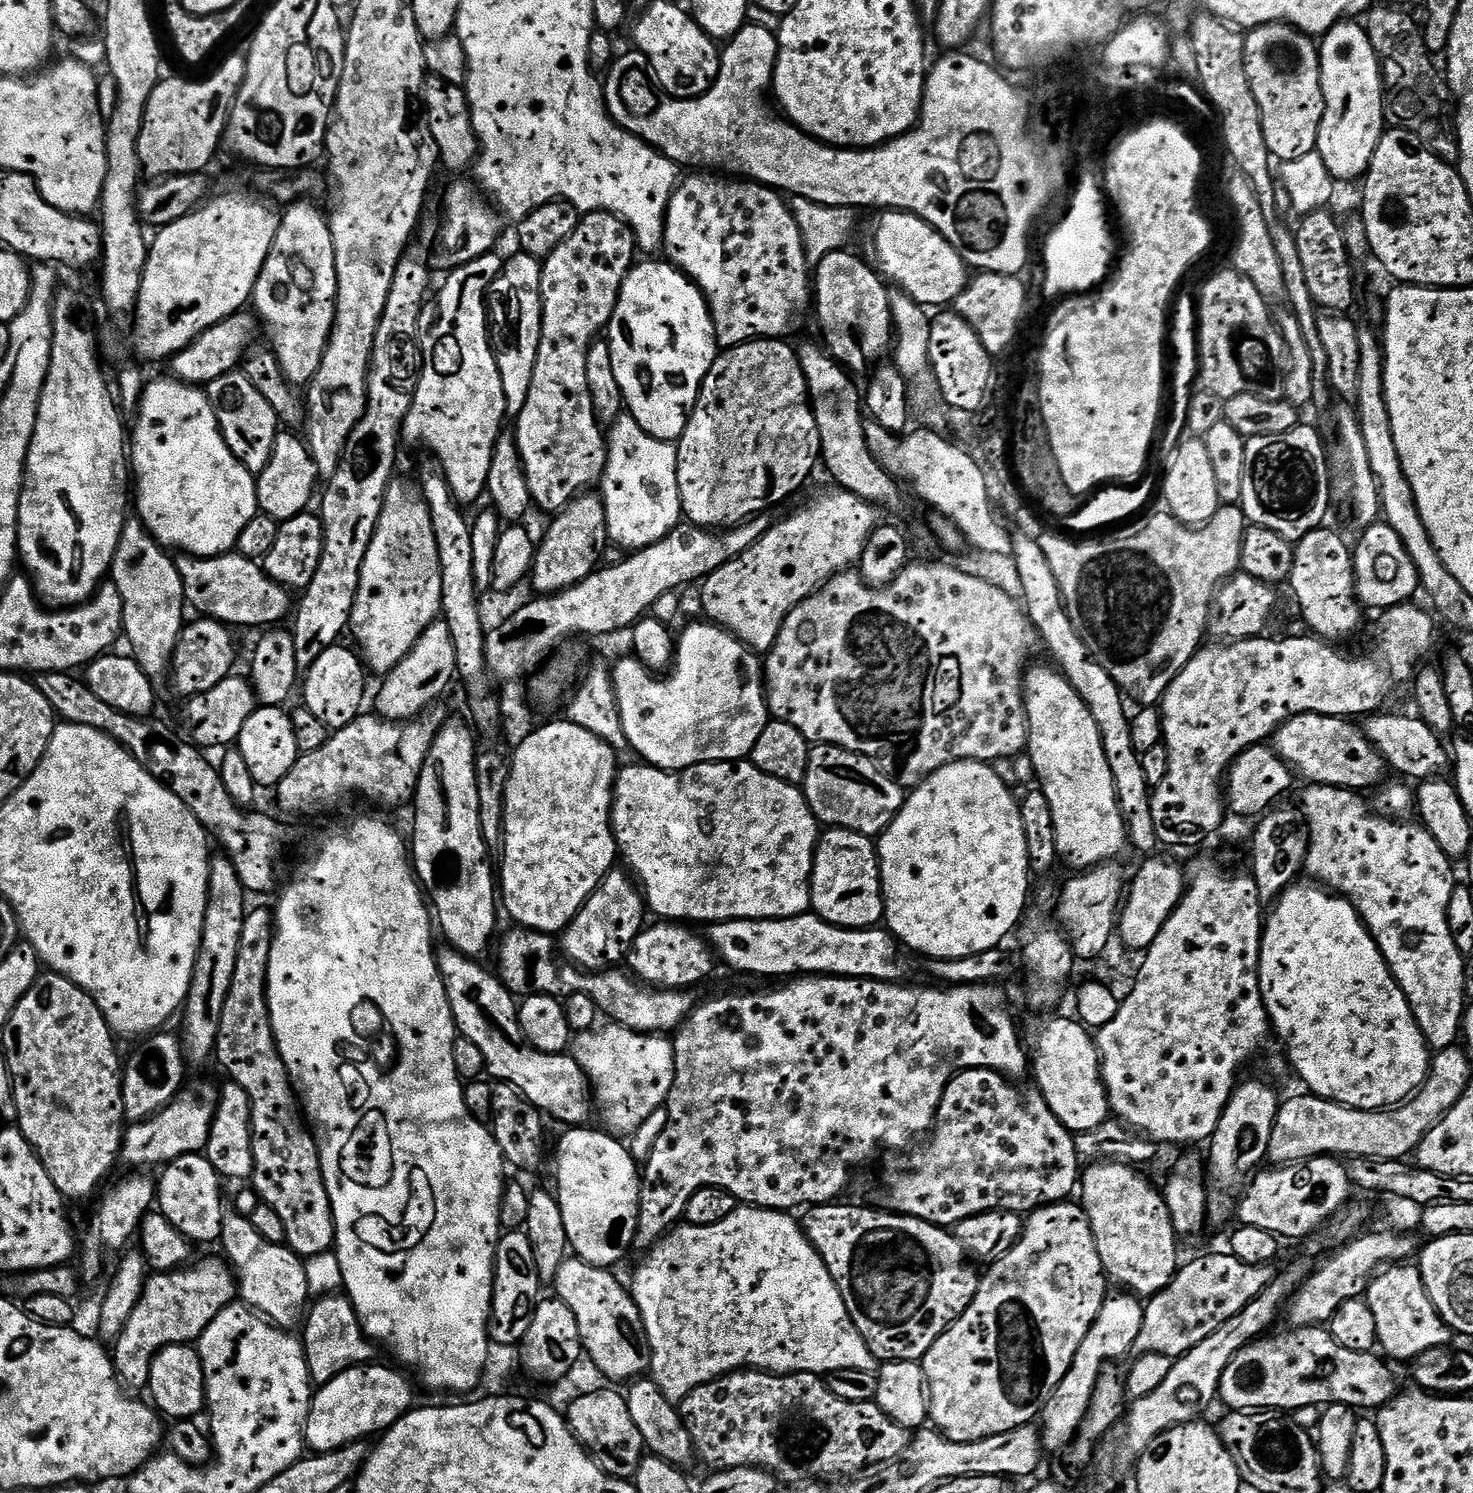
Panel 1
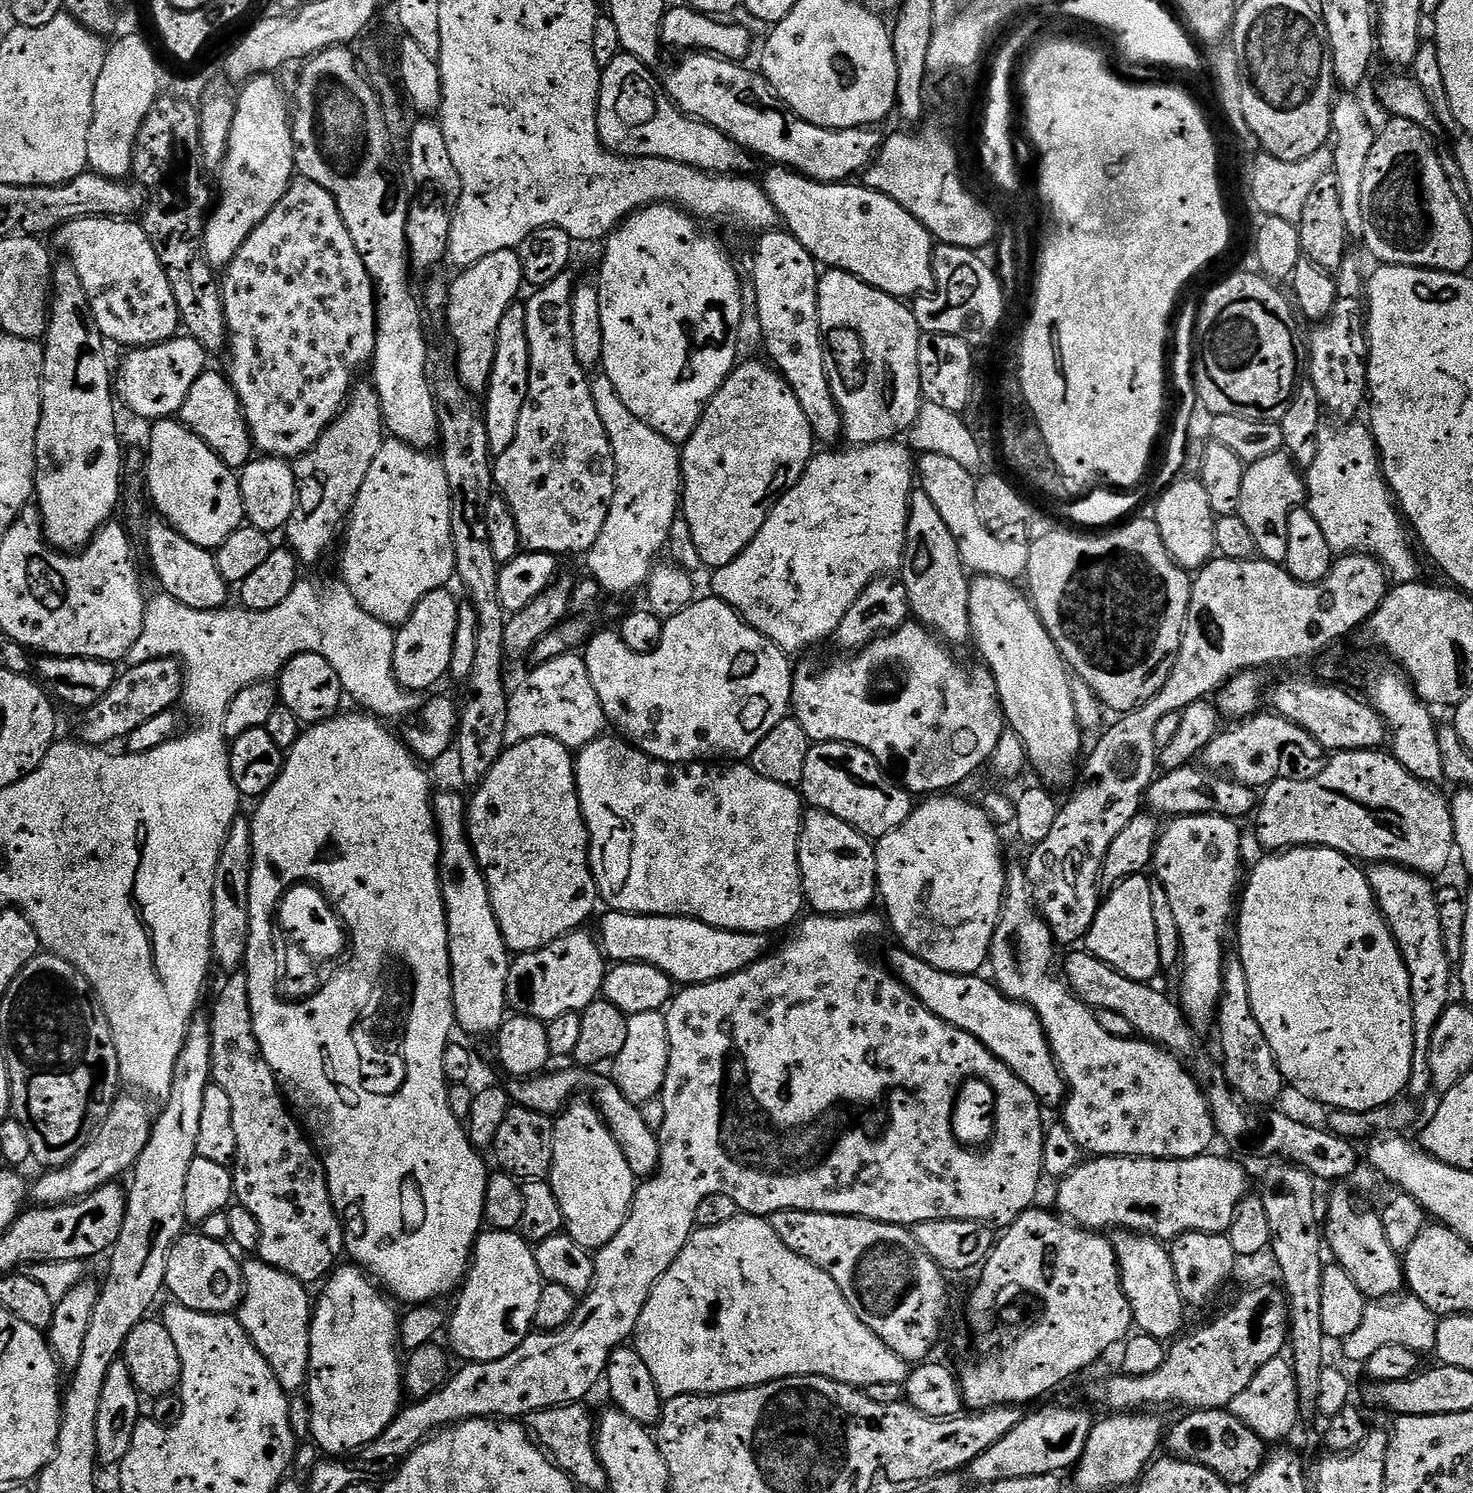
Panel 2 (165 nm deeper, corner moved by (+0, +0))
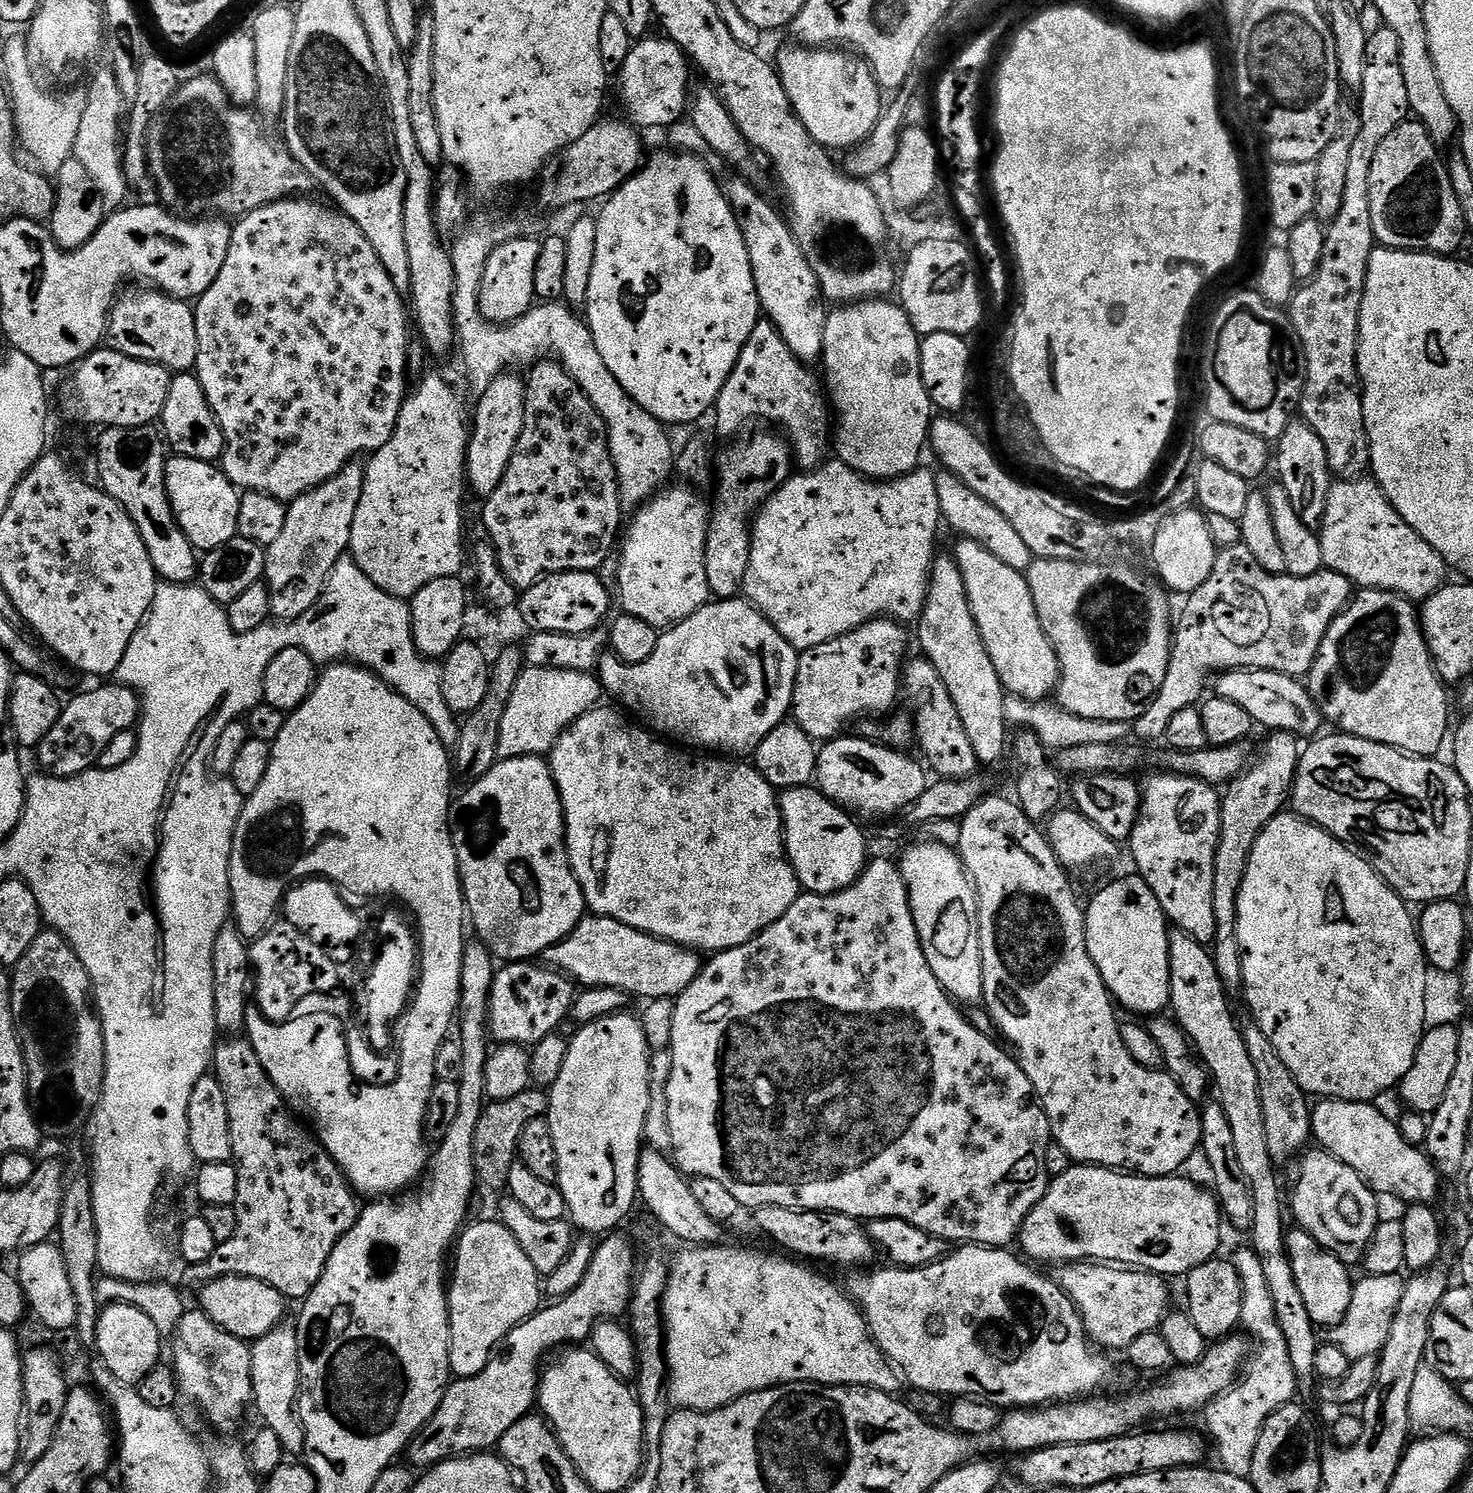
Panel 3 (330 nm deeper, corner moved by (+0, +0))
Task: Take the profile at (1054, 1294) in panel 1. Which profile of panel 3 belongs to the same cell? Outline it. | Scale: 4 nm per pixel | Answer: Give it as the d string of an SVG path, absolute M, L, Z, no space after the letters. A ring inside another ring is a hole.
M1064 1262L1054 1272L1060 1289L1074 1302L1088 1332L1088 1338L1101 1349L1127 1350L1138 1334L1155 1332L1169 1314L1169 1281L1155 1272L1133 1270L1111 1262Z

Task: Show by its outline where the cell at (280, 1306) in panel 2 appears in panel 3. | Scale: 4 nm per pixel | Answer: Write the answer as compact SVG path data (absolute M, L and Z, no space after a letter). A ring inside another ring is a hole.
M285 1322L251 1345L252 1404L254 1412L261 1416L263 1427L274 1430L292 1458L303 1457L306 1430L300 1421L300 1371L298 1370L298 1334L291 1323Z

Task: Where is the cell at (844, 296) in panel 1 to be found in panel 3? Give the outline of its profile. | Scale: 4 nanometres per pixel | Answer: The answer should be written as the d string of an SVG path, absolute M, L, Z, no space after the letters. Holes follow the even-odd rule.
M888 298L857 300L828 313L824 335L822 380L834 409L834 456L870 480L897 480L921 467L920 455L930 444L934 409L920 373L920 341L916 327L899 303Z

